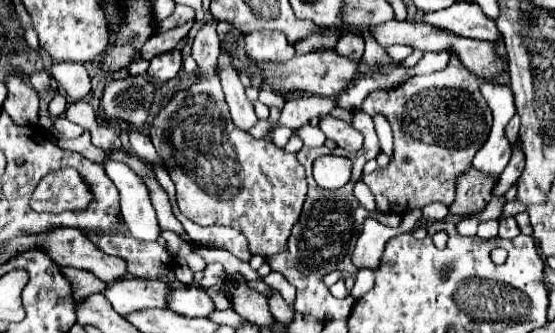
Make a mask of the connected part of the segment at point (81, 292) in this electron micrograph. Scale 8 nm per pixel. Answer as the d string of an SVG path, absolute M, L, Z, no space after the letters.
M64 268L62 272L66 272L66 278L70 278L70 284L74 286L74 298L76 300L86 300L92 294L106 290L106 282L98 280L94 274L86 272L86 270Z

